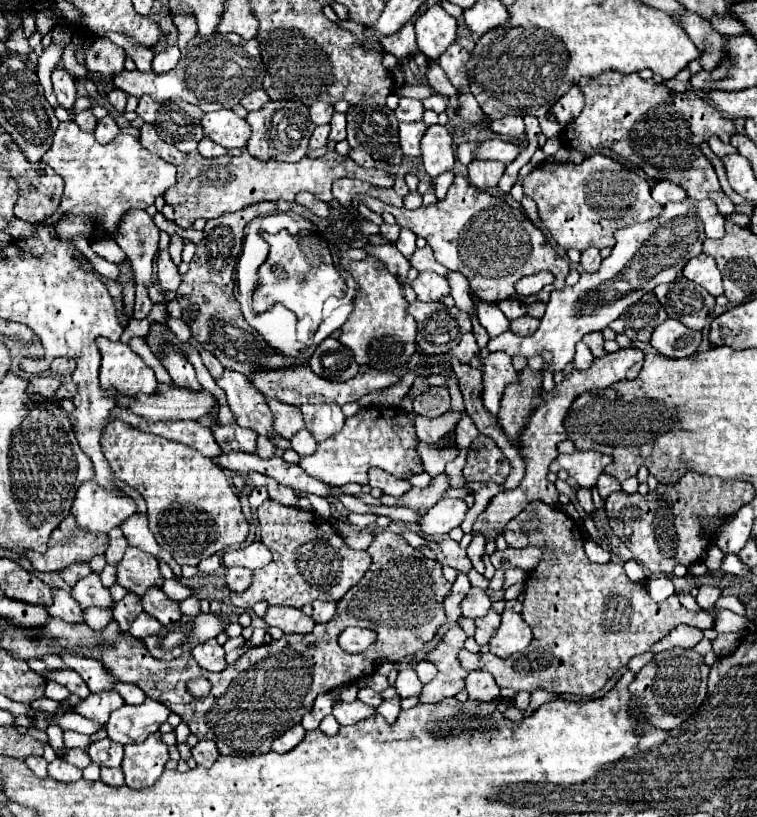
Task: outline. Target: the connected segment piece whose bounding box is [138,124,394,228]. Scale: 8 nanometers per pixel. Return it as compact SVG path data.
M144 124L140 128L140 136L138 136L140 144L158 154L162 160L174 164L178 168L178 182L176 186L168 188L164 192L164 200L166 204L170 204L174 208L174 222L180 228L190 228L194 224L194 220L198 218L218 218L222 214L228 212L238 212L246 206L252 206L256 202L264 202L264 200L288 200L294 202L294 196L298 192L312 192L314 196L318 196L322 202L330 202L332 200L332 182L338 178L358 178L364 182L370 182L374 186L394 186L394 178L388 176L384 170L378 168L362 168L358 166L354 160L350 160L348 156L340 156L336 152L328 152L322 158L302 158L300 162L288 164L288 162L276 162L276 160L268 160L262 162L254 156L250 156L248 152L240 154L240 156L218 156L218 158L204 158L198 152L190 152L184 154L180 150L176 150L172 144L166 144L154 126Z

